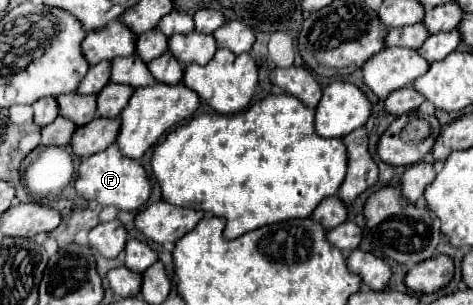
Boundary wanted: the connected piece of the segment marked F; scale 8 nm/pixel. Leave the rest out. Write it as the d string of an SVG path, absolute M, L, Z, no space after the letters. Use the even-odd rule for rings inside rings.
M116 143L96 155L84 157L80 163L80 169L78 169L78 179L74 185L76 185L76 191L82 197L86 197L88 201L96 199L104 207L114 205L124 211L140 209L142 205L146 205L146 201L152 195L152 183L148 179L148 173L144 171L144 167L136 159L124 157Z

